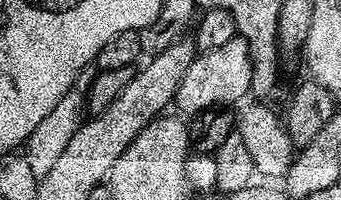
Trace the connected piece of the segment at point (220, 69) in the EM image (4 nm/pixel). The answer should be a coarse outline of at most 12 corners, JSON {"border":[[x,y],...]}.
{"border":[[241,37],[195,54],[176,107],[186,117],[251,94]]}

